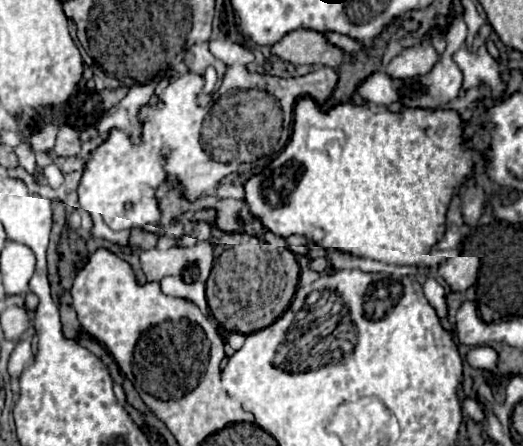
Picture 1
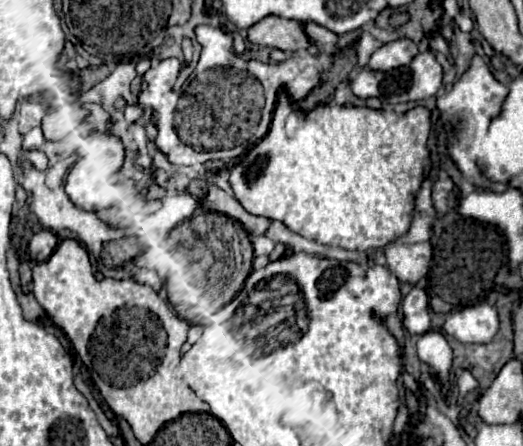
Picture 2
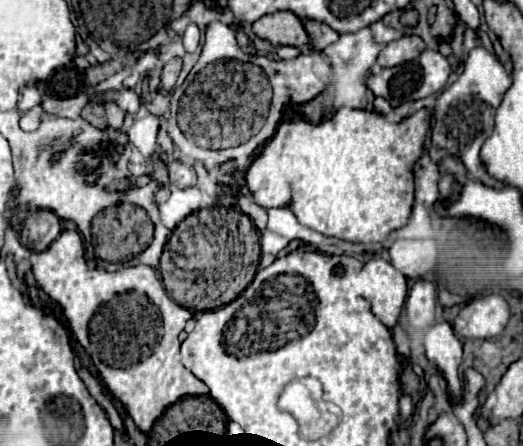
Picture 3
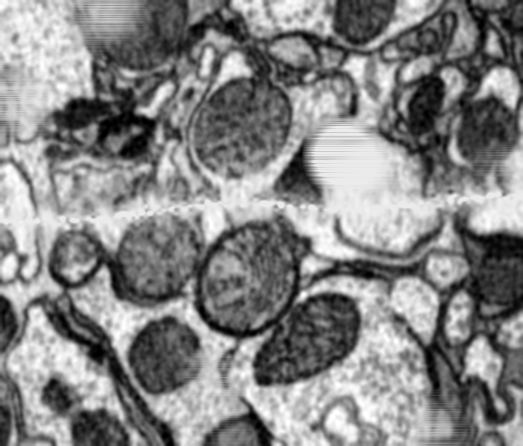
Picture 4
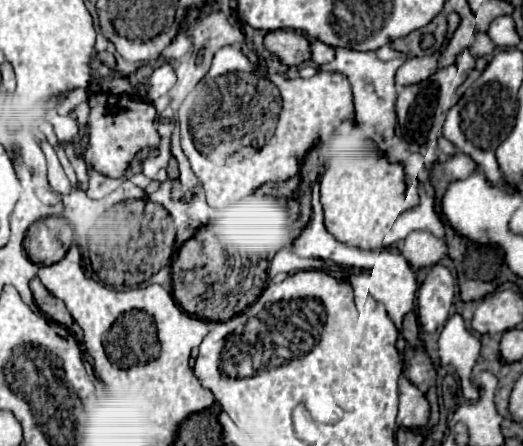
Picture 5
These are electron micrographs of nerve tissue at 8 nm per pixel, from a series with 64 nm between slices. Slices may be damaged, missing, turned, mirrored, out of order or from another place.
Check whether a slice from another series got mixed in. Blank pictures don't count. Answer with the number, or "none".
none

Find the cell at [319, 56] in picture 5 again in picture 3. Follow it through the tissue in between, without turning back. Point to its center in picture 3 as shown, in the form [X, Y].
[322, 35]

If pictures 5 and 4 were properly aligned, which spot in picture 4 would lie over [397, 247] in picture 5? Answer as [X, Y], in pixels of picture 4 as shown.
[415, 269]

